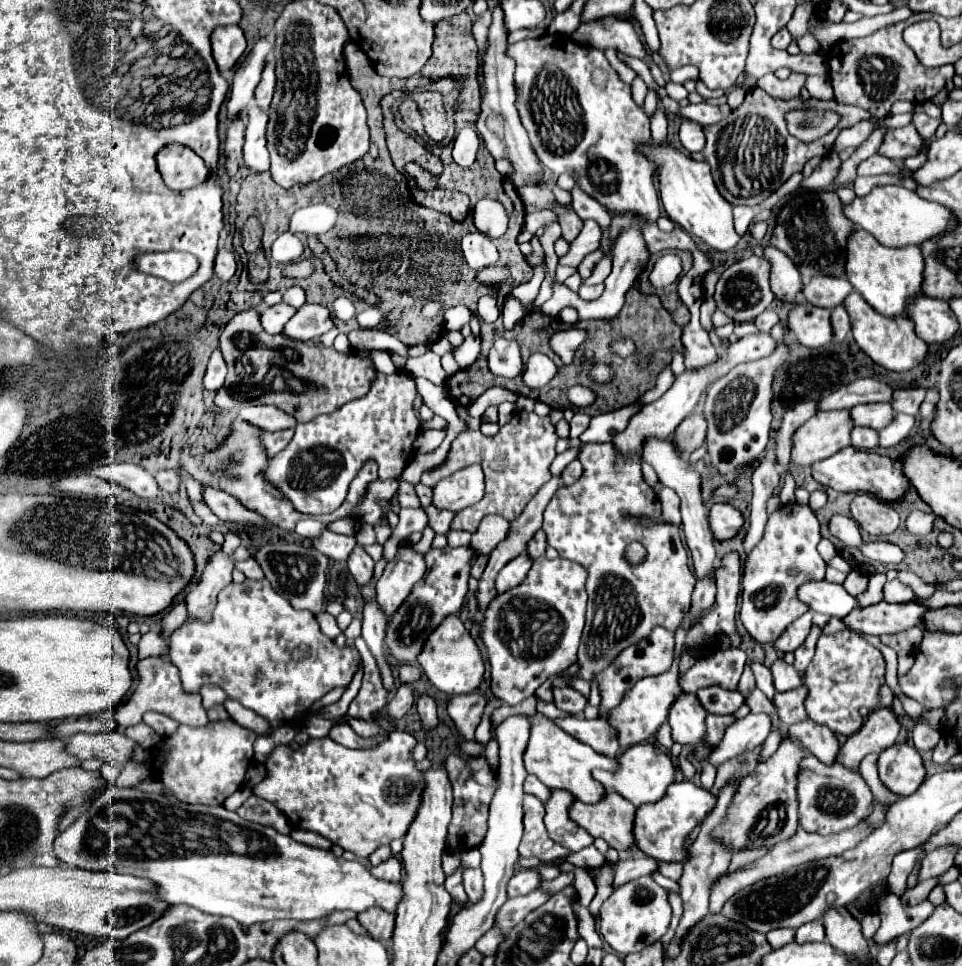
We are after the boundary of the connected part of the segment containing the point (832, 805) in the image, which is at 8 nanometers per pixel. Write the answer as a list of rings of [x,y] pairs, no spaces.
[[[813,753],[801,759],[801,771],[797,773],[797,799],[799,799],[799,825],[805,831],[829,835],[855,827],[865,819],[873,807],[873,795],[869,785],[857,771],[851,771],[839,763],[821,763]]]

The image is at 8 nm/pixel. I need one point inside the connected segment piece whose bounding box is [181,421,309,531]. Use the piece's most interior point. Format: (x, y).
(237, 466)

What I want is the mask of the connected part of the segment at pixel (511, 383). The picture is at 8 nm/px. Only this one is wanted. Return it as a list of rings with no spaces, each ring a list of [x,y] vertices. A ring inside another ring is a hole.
[[[481,361],[473,363],[467,371],[459,371],[459,373],[455,373],[455,375],[447,381],[447,391],[449,391],[449,395],[451,395],[451,399],[453,399],[455,405],[469,405],[469,403],[475,401],[481,393],[485,393],[485,389],[495,387],[495,385],[507,387],[507,389],[515,391],[517,395],[527,395],[527,397],[537,397],[537,399],[541,397],[541,391],[527,389],[527,387],[521,383],[521,379],[503,379],[503,377],[495,377],[495,375],[489,371],[488,362],[487,367],[481,367]]]

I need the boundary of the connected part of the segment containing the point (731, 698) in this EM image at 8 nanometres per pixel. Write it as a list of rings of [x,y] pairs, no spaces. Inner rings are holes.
[[[717,685],[703,687],[701,691],[697,691],[697,697],[709,713],[717,713],[717,715],[731,715],[743,705],[741,693],[725,691],[723,687],[717,687]]]

